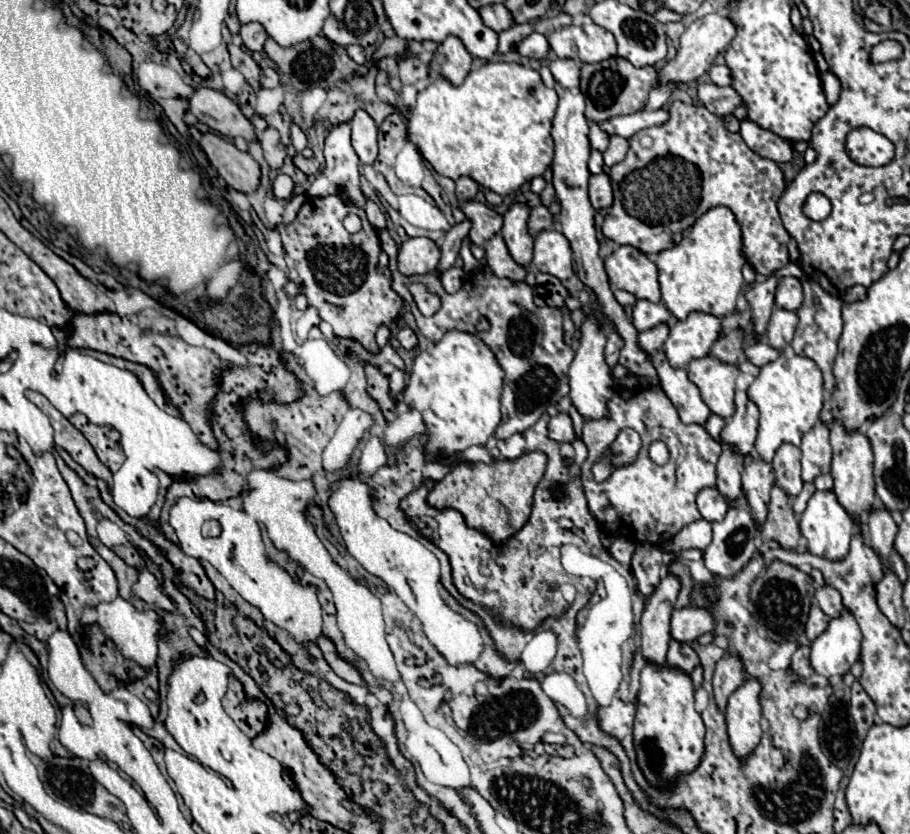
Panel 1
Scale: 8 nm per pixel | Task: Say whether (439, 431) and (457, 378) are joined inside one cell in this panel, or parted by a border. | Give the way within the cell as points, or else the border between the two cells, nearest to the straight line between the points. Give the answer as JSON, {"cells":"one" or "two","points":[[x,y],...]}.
{"cells":"one","points":[[458,429]]}

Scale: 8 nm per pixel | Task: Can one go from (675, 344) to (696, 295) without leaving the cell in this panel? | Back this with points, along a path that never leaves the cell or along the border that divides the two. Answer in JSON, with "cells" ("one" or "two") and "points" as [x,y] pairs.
{"cells":"two","points":[[673,320],[686,320],[686,317],[689,316],[689,314],[692,314],[693,312],[709,313],[713,316],[720,317],[720,319],[722,319]]}

